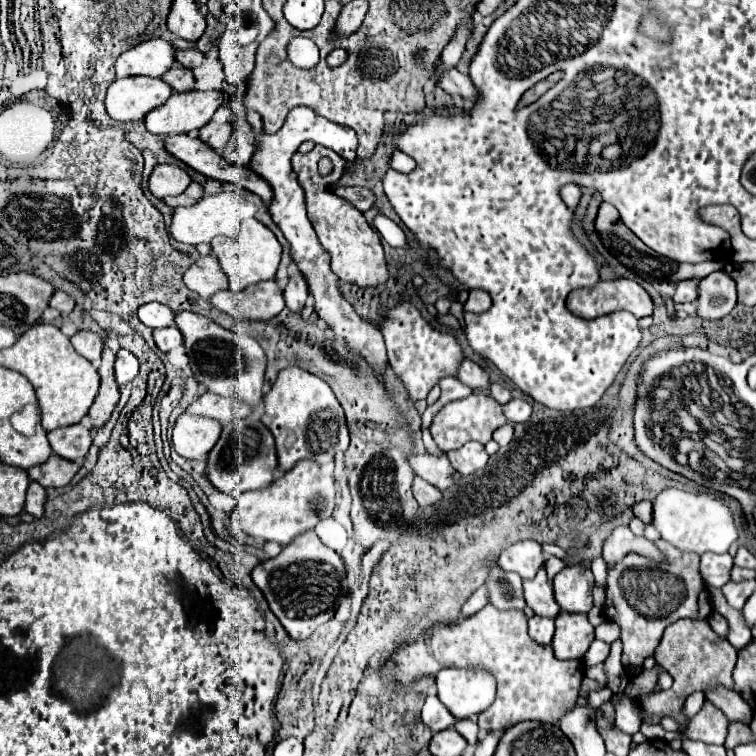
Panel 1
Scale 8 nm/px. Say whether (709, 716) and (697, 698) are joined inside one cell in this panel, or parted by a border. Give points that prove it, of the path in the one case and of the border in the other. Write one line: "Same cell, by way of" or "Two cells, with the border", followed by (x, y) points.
Two cells, with the border (687, 720), (691, 720), (693, 716), (696, 716), (701, 711), (701, 708), (703, 708), (703, 704), (706, 701)

